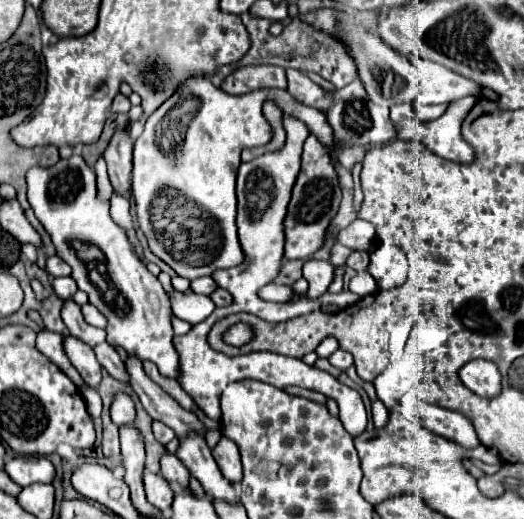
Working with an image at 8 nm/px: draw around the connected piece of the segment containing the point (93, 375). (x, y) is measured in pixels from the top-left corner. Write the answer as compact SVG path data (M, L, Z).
M72 335L64 339L64 349L66 349L66 355L70 357L72 365L76 367L76 371L82 375L84 383L92 389L98 389L100 379L102 379L102 365L98 363L94 351Z

